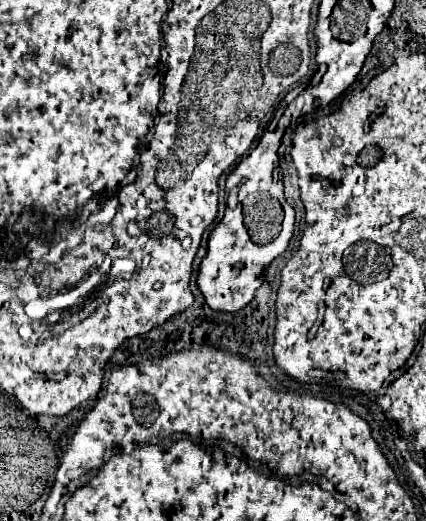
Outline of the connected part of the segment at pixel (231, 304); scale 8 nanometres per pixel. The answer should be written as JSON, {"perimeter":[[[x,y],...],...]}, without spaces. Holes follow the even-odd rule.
{"perimeter":[[[280,174],[272,176],[268,180],[266,188],[268,188],[266,202],[272,198],[276,202],[278,216],[282,216],[280,232],[272,242],[268,242],[264,246],[258,246],[258,244],[254,244],[250,240],[250,234],[248,234],[248,230],[244,226],[242,208],[242,201],[248,194],[238,194],[239,203],[236,208],[233,211],[225,211],[222,221],[208,236],[208,252],[200,262],[200,270],[198,270],[198,280],[196,282],[198,282],[200,292],[206,298],[206,304],[216,312],[238,312],[240,308],[244,308],[254,298],[254,292],[262,286],[262,282],[264,282],[262,274],[268,268],[268,264],[288,248],[288,242],[292,238],[292,228],[294,228],[294,210],[284,198],[284,184],[282,184]],[[242,228],[246,230],[246,234],[236,234]]]}

